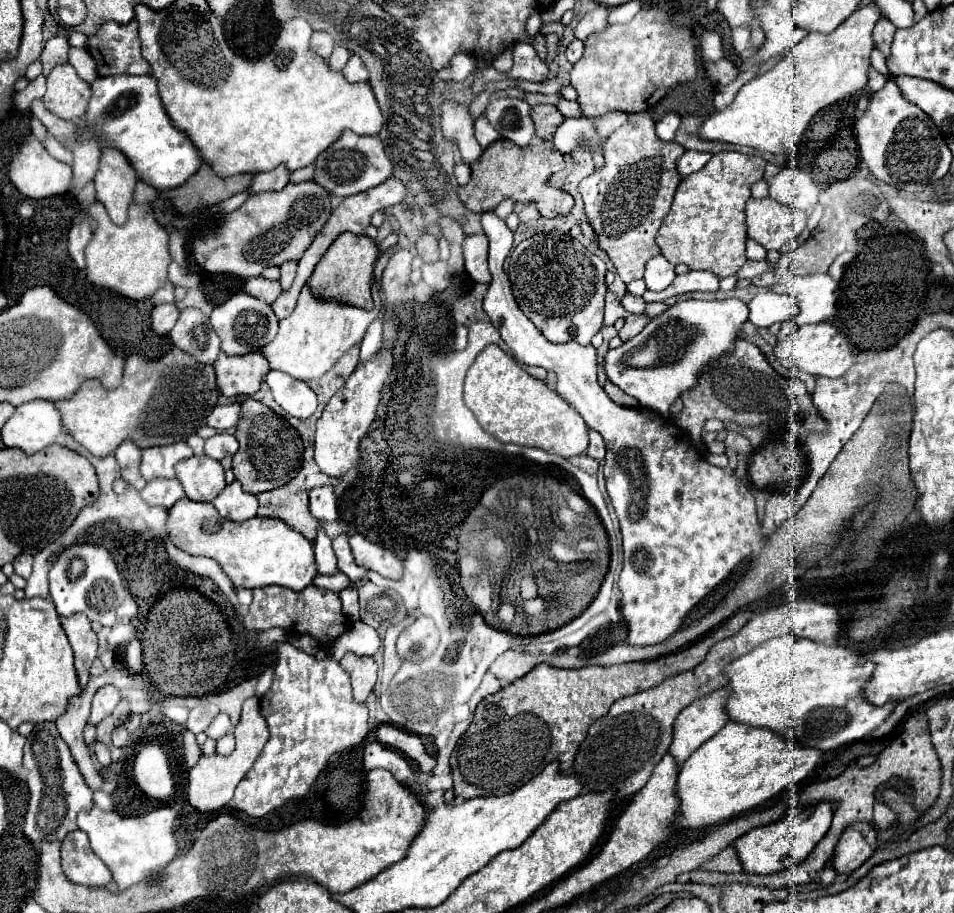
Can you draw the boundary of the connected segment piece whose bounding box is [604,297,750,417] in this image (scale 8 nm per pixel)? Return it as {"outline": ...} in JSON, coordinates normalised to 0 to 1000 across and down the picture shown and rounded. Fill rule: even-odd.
{"outline":[[[771,325],[757,327],[757,330],[753,330],[753,327],[748,327],[748,330],[730,330],[730,327],[711,330],[711,332],[702,334],[696,343],[683,347],[681,354],[665,371],[660,371],[660,373],[652,376],[648,382],[639,382],[635,387],[635,391],[633,391],[635,411],[654,430],[669,437],[669,441],[673,446],[683,448],[694,457],[702,457],[700,448],[704,446],[704,441],[715,430],[730,424],[734,411],[746,398],[751,398],[755,391],[769,384],[771,371],[776,369],[778,358],[784,352],[784,345],[786,345],[784,334]],[[700,349],[713,349],[713,354],[721,354],[721,358],[730,358],[730,363],[734,363],[734,367],[730,367],[730,376],[725,376],[725,380],[721,380],[721,389],[717,389],[717,393],[713,393],[713,398],[709,398],[709,402],[683,402],[683,406],[667,406],[667,380],[671,380],[671,376],[675,376],[675,371],[679,371],[679,367],[683,367],[683,363],[688,363],[688,358],[692,358],[692,354],[700,354]]]}

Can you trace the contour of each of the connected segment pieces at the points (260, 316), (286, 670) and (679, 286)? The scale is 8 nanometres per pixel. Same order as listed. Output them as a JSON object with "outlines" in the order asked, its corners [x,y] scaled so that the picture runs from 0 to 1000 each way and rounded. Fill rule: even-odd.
{"outlines":[[[[247,321],[233,334],[224,336],[220,345],[220,354],[231,369],[231,380],[239,389],[260,389],[266,384],[273,384],[277,378],[275,369],[287,369],[291,363],[291,347],[287,345],[285,336],[264,323],[258,321]]],[[[300,702],[287,704],[285,713],[291,720],[287,748],[273,766],[283,809],[249,858],[243,877],[247,886],[262,895],[275,895],[296,884],[302,875],[319,873],[333,847],[342,840],[346,827],[377,816],[388,801],[386,774],[371,768],[365,737],[352,724],[344,720],[333,724]]],[[[721,297],[717,301],[709,301],[702,314],[696,319],[677,319],[673,325],[675,330],[698,330],[702,325],[715,323],[715,321],[727,321],[727,319],[753,319],[753,303],[746,297]]]]}

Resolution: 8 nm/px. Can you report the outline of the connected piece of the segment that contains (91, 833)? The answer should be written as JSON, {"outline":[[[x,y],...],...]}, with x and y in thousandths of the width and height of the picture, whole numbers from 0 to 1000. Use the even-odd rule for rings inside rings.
{"outline":[[[175,882],[143,895],[128,895],[122,888],[111,890],[103,884],[96,884],[94,890],[82,893],[82,906],[94,917],[96,932],[113,947],[124,974],[132,976],[138,969],[161,963],[187,936],[181,910],[182,895],[184,890]]]}

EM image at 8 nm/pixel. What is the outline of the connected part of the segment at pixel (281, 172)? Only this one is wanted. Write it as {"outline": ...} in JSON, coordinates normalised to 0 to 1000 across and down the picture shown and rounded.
{"outline":[[[291,181],[285,187],[279,189],[268,189],[262,207],[264,211],[275,211],[275,209],[294,209],[300,200],[304,198],[304,187],[300,181]]]}

